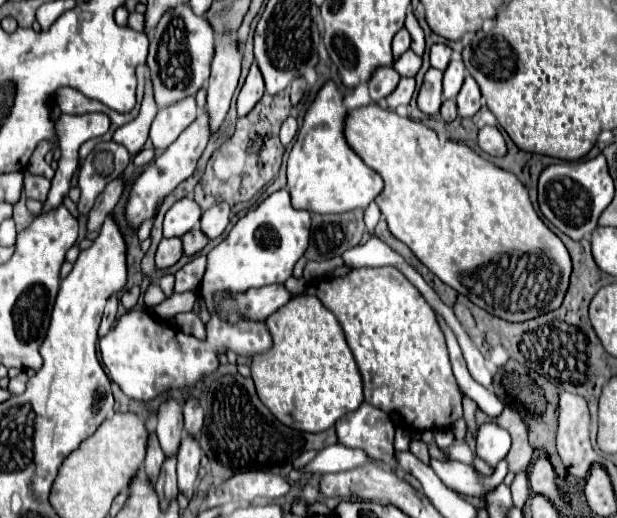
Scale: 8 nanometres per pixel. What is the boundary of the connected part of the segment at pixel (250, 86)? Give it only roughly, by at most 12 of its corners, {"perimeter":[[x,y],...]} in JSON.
{"perimeter":[[253,64],[239,98],[237,116],[247,116],[265,94],[263,76]]}

